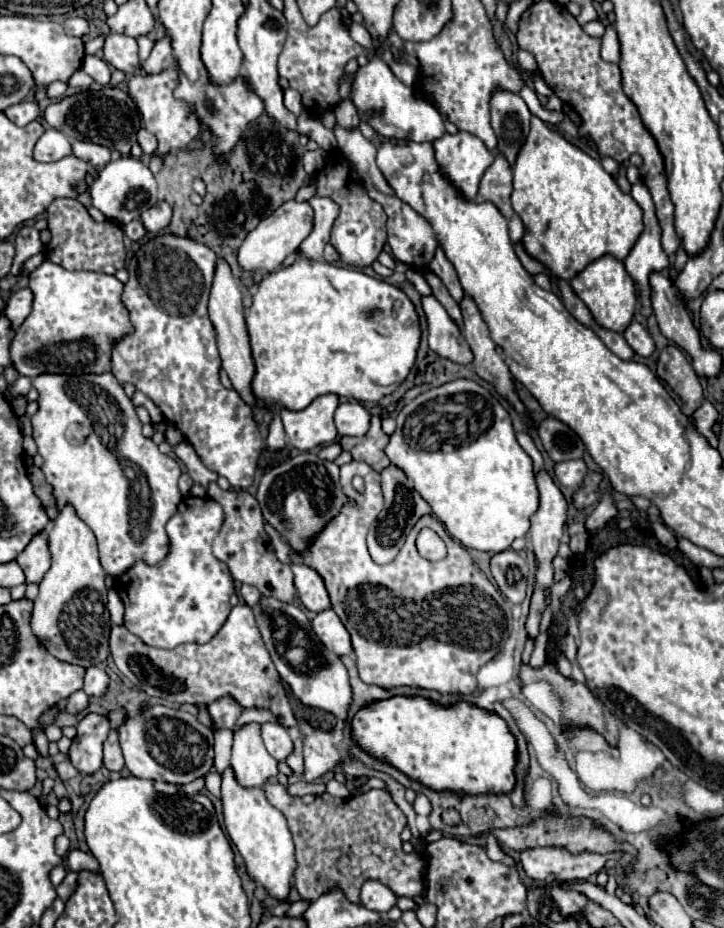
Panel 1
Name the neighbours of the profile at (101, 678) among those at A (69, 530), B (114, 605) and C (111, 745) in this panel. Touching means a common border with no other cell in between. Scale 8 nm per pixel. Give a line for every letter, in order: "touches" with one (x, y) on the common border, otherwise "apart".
A: touches (94, 665)
B: apart
C: apart

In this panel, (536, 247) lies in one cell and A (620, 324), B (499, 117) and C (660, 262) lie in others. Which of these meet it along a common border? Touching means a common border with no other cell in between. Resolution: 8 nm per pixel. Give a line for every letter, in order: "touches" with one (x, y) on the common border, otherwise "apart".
A: touches (594, 261)
B: touches (524, 142)
C: touches (642, 223)

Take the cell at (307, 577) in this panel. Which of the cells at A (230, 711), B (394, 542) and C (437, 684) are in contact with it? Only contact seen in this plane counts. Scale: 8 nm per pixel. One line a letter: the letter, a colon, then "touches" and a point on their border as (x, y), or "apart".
A: apart
B: apart
C: touches (321, 578)

